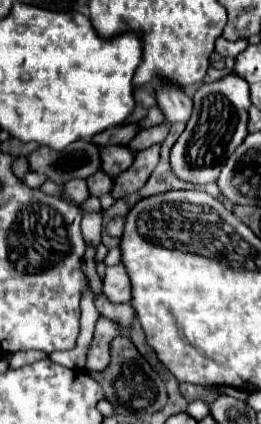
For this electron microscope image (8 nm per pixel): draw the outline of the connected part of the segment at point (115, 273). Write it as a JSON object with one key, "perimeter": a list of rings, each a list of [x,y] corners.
{"perimeter":[[[123,264],[107,268],[103,278],[103,292],[109,296],[109,300],[131,302],[131,282]]]}

